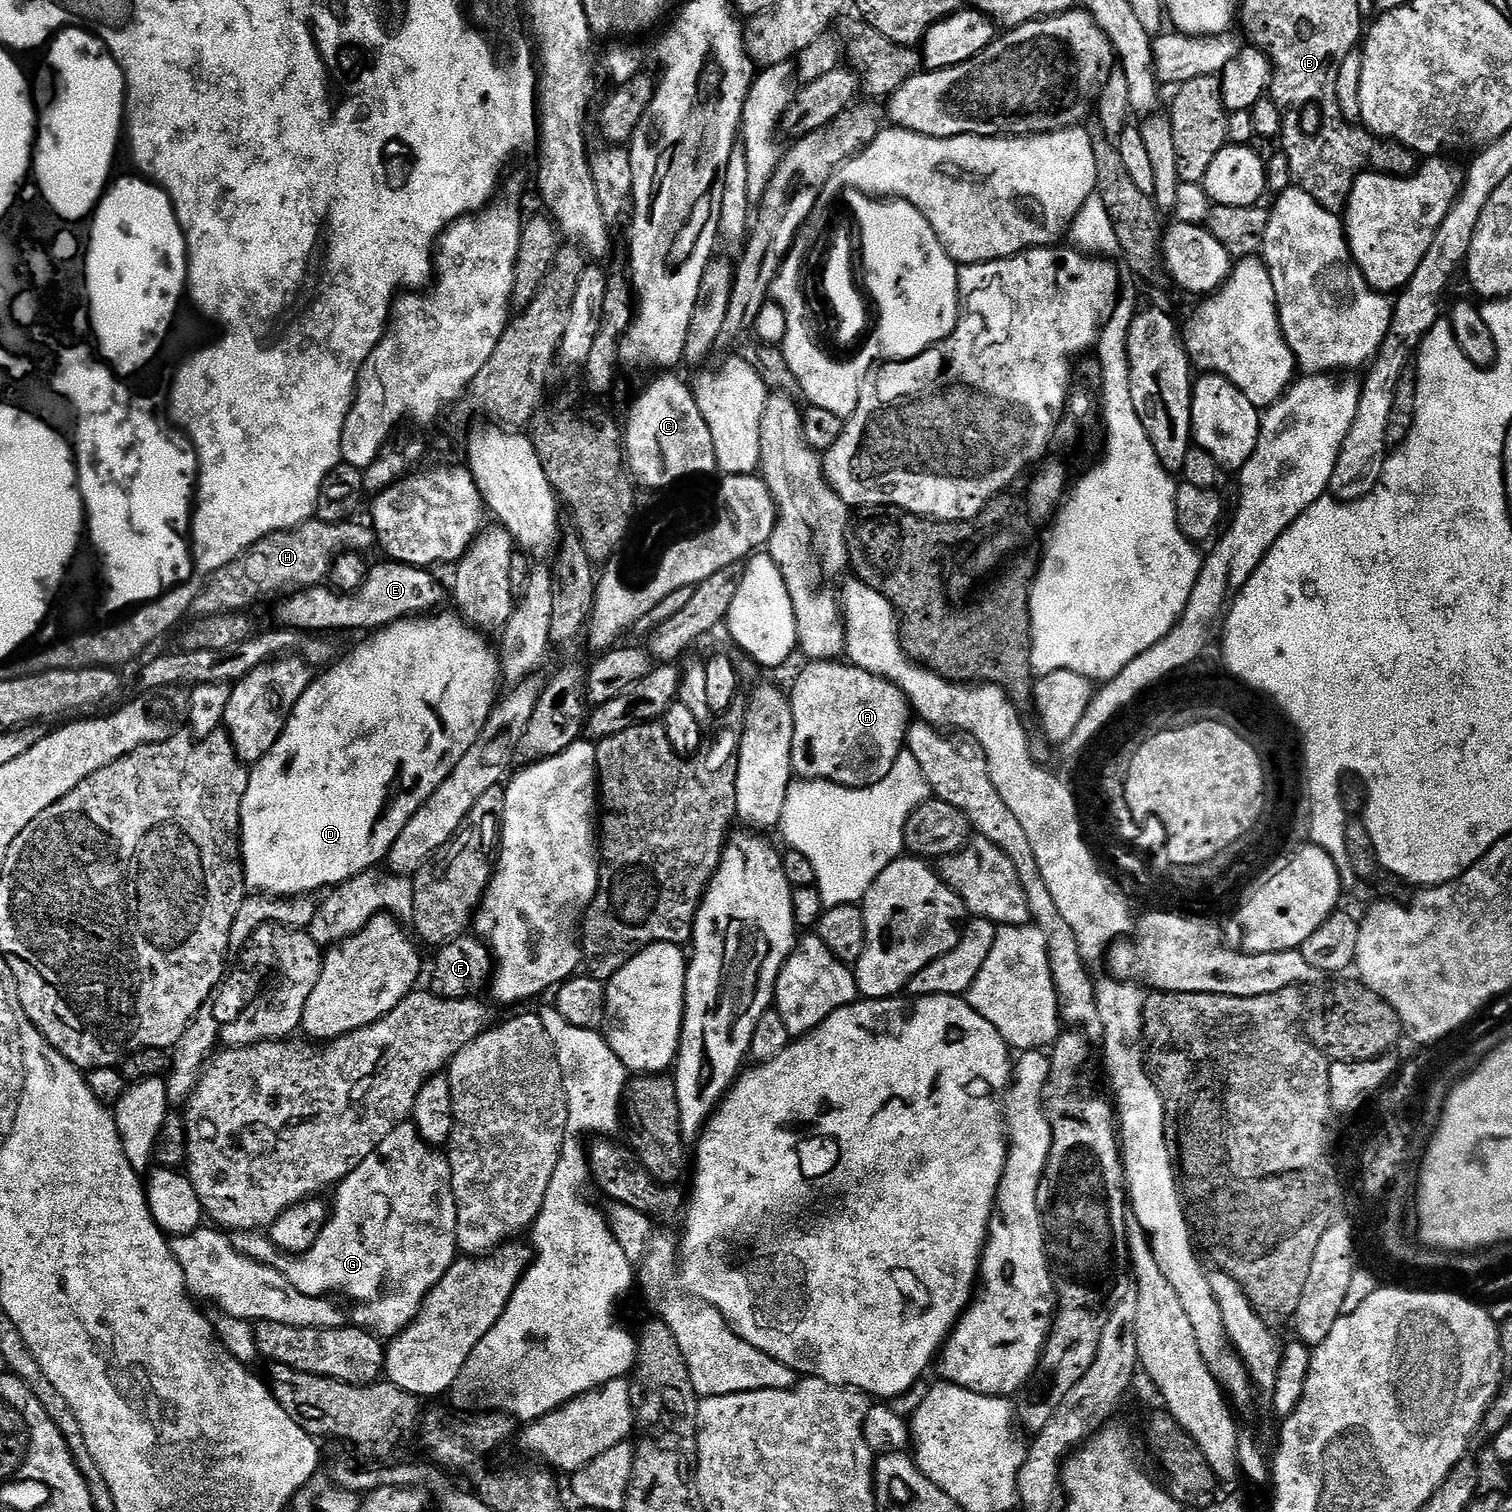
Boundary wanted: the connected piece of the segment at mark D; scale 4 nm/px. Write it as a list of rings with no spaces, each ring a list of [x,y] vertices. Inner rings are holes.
[[[449,610],[437,611],[435,614],[421,614],[418,616],[406,616],[402,620],[396,620],[392,624],[385,625],[384,628],[377,628],[371,633],[369,640],[364,640],[357,646],[353,652],[348,652],[340,661],[329,663],[323,669],[324,673],[317,675],[312,681],[312,685],[304,691],[302,698],[298,698],[298,702],[294,706],[294,710],[288,715],[286,726],[282,730],[282,734],[278,738],[278,742],[274,742],[274,746],[269,750],[262,759],[251,769],[248,777],[248,785],[246,786],[246,798],[242,798],[242,814],[240,815],[240,839],[242,841],[242,859],[244,862],[244,883],[253,893],[263,894],[271,898],[291,898],[303,897],[305,894],[316,894],[319,888],[323,890],[331,889],[337,884],[344,884],[348,880],[361,875],[369,870],[377,867],[376,863],[383,861],[394,846],[395,839],[401,834],[403,827],[413,818],[420,807],[422,807],[430,798],[430,794],[434,794],[434,790],[438,790],[438,786],[442,786],[442,782],[454,770],[454,766],[462,758],[462,754],[466,754],[466,750],[470,750],[470,746],[474,746],[474,742],[478,738],[478,734],[484,728],[488,715],[492,713],[492,709],[498,703],[498,692],[496,696],[496,687],[502,684],[502,673],[500,670],[500,658],[495,647],[488,645],[488,640],[483,631],[477,630],[468,623],[467,620],[461,618],[455,611]]]

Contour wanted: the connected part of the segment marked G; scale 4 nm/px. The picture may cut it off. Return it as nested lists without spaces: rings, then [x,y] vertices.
[[[405,1122],[390,1130],[379,1146],[335,1185],[335,1192],[336,1201],[331,1201],[328,1221],[305,1252],[289,1254],[259,1229],[235,1231],[230,1238],[232,1244],[243,1256],[278,1270],[288,1279],[290,1286],[302,1294],[348,1295],[350,1299],[357,1300],[360,1305],[353,1310],[352,1316],[350,1312],[350,1320],[355,1327],[364,1328],[377,1338],[397,1336],[415,1318],[428,1291],[458,1259],[458,1210],[448,1157],[424,1141],[412,1122]]]

